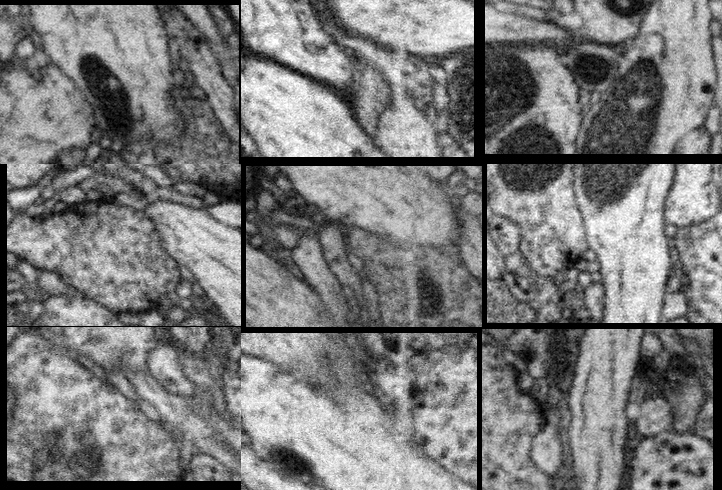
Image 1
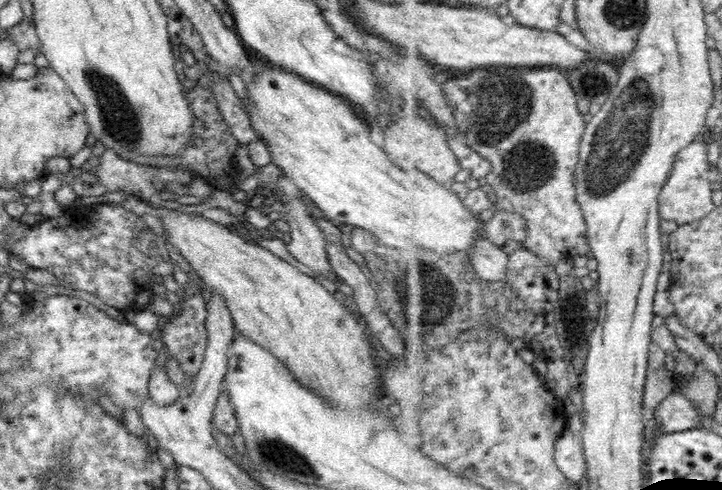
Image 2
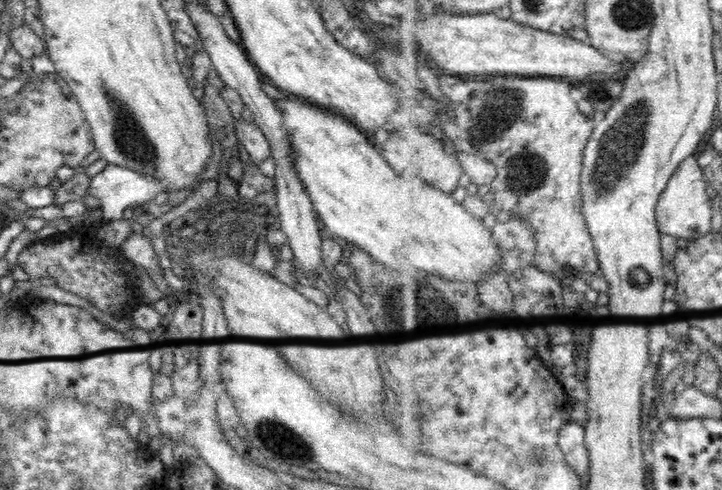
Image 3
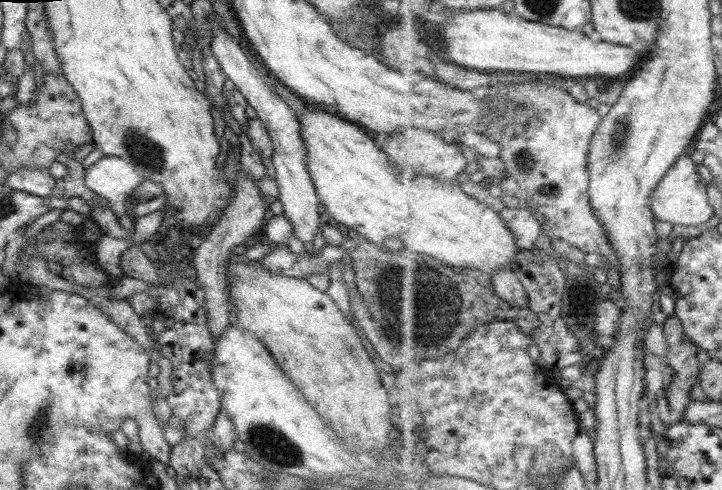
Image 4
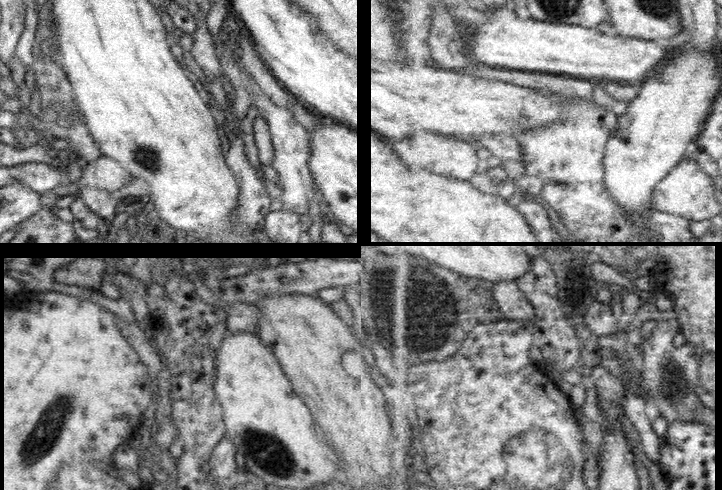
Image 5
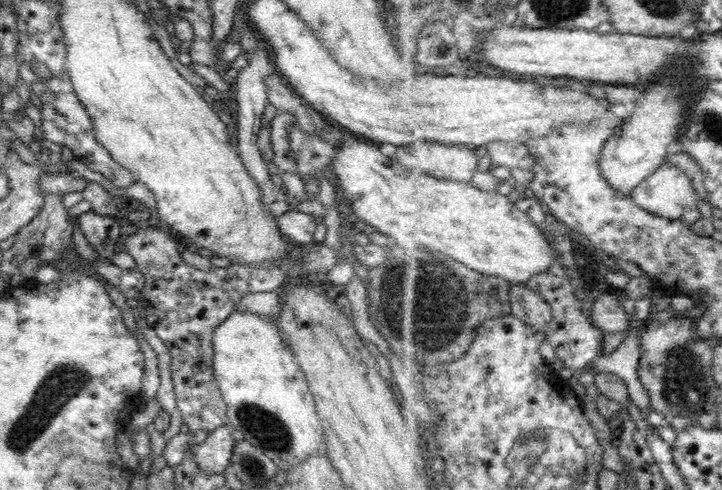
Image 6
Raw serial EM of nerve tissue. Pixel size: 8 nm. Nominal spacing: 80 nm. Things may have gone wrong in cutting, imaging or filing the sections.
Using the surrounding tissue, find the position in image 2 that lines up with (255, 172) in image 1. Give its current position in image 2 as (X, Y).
(245, 168)

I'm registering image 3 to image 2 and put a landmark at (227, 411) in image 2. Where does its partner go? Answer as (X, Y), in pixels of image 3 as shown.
(230, 399)

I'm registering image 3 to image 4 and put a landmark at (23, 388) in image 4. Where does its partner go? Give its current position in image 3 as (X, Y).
(22, 378)

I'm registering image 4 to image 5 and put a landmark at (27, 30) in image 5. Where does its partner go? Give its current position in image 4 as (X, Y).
(31, 32)

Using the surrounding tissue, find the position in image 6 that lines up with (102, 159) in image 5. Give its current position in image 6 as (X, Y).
(109, 164)

